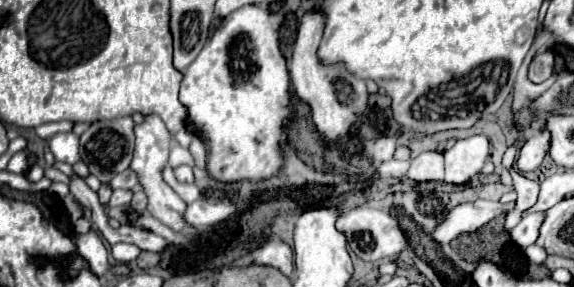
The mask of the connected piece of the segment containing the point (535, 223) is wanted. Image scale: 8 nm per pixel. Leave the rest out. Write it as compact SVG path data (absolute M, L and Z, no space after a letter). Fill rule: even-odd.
M531 212L531 214L527 214L527 216L511 230L513 242L515 242L517 246L521 246L521 248L527 248L527 246L535 244L537 238L539 238L539 228L541 228L543 220L545 220L545 212Z

